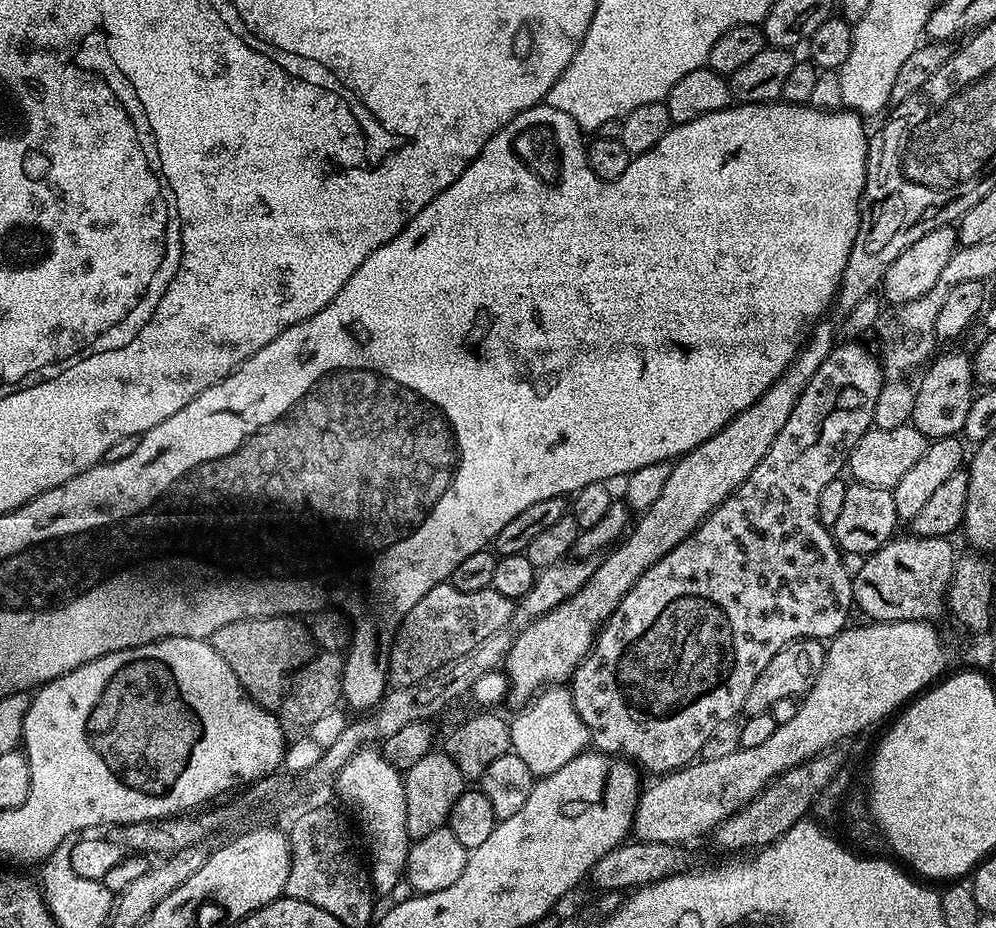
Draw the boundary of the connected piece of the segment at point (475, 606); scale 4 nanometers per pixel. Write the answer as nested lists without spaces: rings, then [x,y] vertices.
[[[450,582],[435,584],[430,594],[426,594],[426,598],[422,598],[422,602],[418,602],[418,606],[410,610],[410,614],[406,614],[406,618],[400,623],[400,629],[396,631],[396,640],[392,644],[392,653],[388,659],[389,685],[392,688],[401,688],[402,686],[414,686],[414,682],[422,682],[422,678],[434,674],[450,661],[462,658],[470,650],[474,650],[478,642],[486,642],[490,634],[501,632],[503,628],[509,627],[513,620],[513,600],[498,594],[493,587],[467,592],[458,590]]]

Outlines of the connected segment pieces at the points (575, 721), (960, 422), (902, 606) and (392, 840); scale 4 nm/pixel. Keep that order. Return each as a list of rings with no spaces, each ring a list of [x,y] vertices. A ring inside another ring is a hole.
[[[553,684],[541,691],[539,695],[535,697],[527,706],[519,709],[515,713],[516,717],[511,717],[508,729],[510,730],[510,742],[512,743],[511,751],[514,751],[518,754],[518,758],[522,758],[522,762],[526,762],[526,766],[530,766],[533,777],[539,778],[542,776],[549,776],[554,774],[556,770],[562,770],[562,766],[566,766],[566,762],[573,760],[579,752],[585,751],[589,747],[590,737],[588,734],[588,727],[586,722],[582,722],[582,718],[578,716],[578,710],[574,708],[574,698],[572,697],[571,687],[565,686],[564,684]]]
[[[948,352],[945,356],[933,359],[927,365],[924,377],[920,380],[920,385],[915,385],[916,402],[912,411],[911,424],[918,430],[922,430],[922,434],[926,434],[929,441],[938,438],[946,438],[947,436],[960,436],[964,431],[964,423],[966,422],[966,414],[970,414],[970,406],[974,399],[974,391],[972,392],[972,384],[974,385],[974,360],[971,355],[963,356],[960,352]]]
[[[906,534],[906,536],[897,535],[895,538],[883,544],[882,547],[871,556],[863,561],[864,564],[860,569],[855,569],[852,577],[852,599],[855,607],[860,608],[865,612],[867,619],[872,622],[887,622],[890,620],[927,620],[929,622],[939,621],[939,616],[946,612],[946,597],[948,594],[948,585],[952,582],[952,572],[956,569],[956,562],[958,559],[958,552],[952,549],[952,540],[942,537],[920,537],[913,534]]]
[[[366,747],[355,752],[342,766],[342,770],[336,775],[334,787],[341,802],[345,804],[343,807],[356,815],[365,838],[369,840],[367,859],[370,861],[370,879],[375,895],[391,897],[394,886],[405,879],[410,847],[410,837],[406,830],[403,775],[386,759],[383,751]]]

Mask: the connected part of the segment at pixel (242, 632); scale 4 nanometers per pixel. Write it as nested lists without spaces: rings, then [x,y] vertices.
[[[292,614],[235,620],[226,626],[218,626],[218,630],[210,637],[210,643],[214,650],[218,650],[218,654],[222,654],[226,666],[234,670],[238,682],[256,703],[289,725],[292,723],[307,726],[318,722],[322,714],[341,703],[340,683],[344,673],[344,662],[337,653],[317,648],[316,643],[312,641],[309,625],[300,620],[303,619]]]

